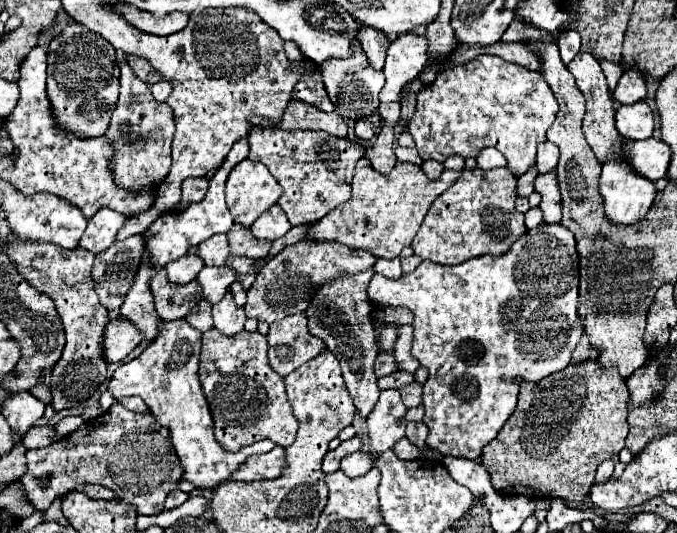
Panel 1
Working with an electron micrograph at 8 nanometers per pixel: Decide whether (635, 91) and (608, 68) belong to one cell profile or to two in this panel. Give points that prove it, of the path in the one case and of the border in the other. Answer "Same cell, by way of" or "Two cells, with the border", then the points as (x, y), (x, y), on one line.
Two cells, with the border (612, 90), (614, 90), (614, 88), (616, 87), (616, 82), (619, 82), (622, 72), (625, 69)

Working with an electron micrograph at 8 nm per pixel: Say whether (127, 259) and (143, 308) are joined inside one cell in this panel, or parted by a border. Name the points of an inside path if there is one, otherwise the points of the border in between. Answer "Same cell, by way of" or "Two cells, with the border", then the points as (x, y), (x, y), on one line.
Two cells, with the border (115, 316), (125, 300), (125, 295), (127, 295), (131, 285), (135, 282), (135, 277), (141, 266), (143, 253), (146, 250)

